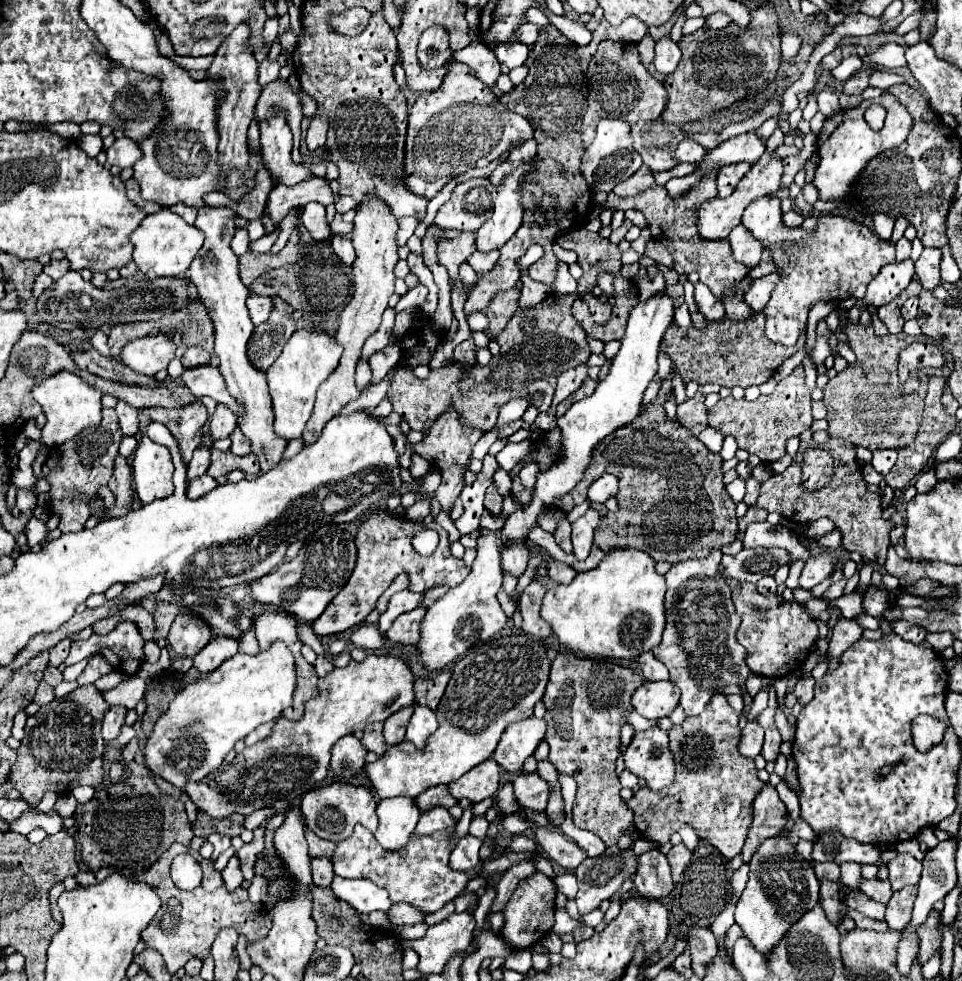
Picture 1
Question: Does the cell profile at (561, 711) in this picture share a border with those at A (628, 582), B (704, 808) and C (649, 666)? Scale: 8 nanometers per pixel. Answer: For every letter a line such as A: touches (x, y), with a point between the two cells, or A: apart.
A: touches (593, 658)
B: touches (633, 813)
C: touches (642, 675)

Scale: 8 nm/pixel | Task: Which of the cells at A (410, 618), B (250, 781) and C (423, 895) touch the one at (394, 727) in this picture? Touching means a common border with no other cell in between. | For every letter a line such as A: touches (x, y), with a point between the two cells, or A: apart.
A: apart
B: touches (397, 711)
C: apart

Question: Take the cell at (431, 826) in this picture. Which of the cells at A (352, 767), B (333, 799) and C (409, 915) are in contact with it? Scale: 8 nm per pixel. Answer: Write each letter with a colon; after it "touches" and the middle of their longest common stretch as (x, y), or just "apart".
A: apart
B: apart
C: apart

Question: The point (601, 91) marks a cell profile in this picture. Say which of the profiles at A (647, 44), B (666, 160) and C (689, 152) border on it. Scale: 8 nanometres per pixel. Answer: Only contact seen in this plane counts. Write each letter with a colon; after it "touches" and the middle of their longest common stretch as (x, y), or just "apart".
A: touches (645, 66)
B: touches (645, 120)
C: apart

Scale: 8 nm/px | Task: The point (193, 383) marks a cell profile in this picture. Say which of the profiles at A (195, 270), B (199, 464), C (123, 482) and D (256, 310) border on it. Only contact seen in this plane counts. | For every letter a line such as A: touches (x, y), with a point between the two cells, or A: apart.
A: touches (229, 391)
B: apart
C: apart
D: apart

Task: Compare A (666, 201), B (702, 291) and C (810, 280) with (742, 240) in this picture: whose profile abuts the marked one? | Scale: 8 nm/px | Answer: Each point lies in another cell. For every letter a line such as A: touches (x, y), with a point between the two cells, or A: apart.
A: touches (733, 255)
B: apart
C: touches (753, 235)

